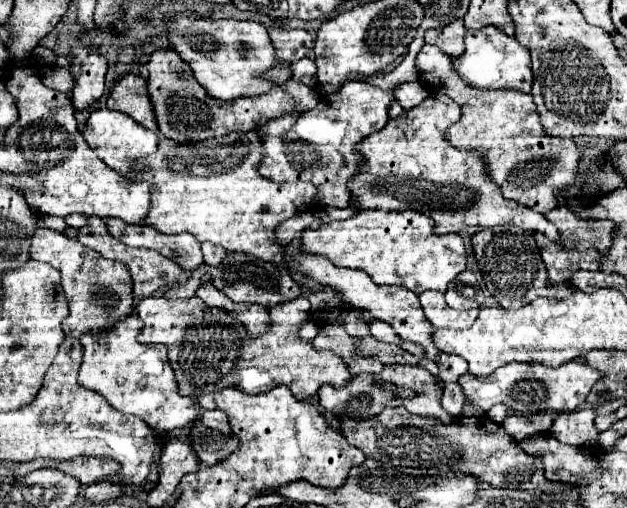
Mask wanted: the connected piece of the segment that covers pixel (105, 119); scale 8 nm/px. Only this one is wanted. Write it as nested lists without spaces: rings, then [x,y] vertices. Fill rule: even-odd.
[[[108,107],[96,109],[90,113],[86,127],[84,127],[86,143],[96,151],[96,155],[110,167],[116,169],[120,175],[130,171],[130,163],[142,155],[150,155],[156,151],[158,135],[154,131],[146,131],[142,125],[138,125],[134,119],[130,119],[126,113],[112,111]]]

